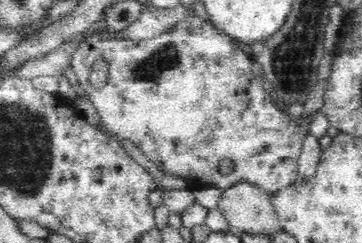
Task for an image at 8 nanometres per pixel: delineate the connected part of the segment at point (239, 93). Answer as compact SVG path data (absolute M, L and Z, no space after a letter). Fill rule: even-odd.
M190 16L187 22L181 25L181 28L172 31L156 38L148 40L128 40L128 39L112 39L108 42L98 42L98 40L84 41L76 48L70 56L70 65L73 69L80 87L83 88L89 96L89 100L95 106L101 126L105 131L111 133L116 138L128 138L134 142L140 150L148 157L150 162L154 162L162 172L180 176L191 186L209 186L221 188L224 190L230 184L240 181L248 181L258 186L266 193L273 193L280 190L282 187L290 186L290 183L298 181L299 178L299 156L303 147L305 138L310 135L310 124L312 124L312 115L300 114L298 118L290 114L290 110L280 108L282 104L276 104L274 98L266 92L262 81L256 79L250 69L252 58L248 50L230 35L221 32L209 20L201 19L200 17ZM98 56L101 56L106 61L108 72L106 72L106 84L96 88L90 83L90 72L92 72L92 64L96 62ZM223 158L230 158L234 161L233 171L227 175L222 175L218 168L218 162Z

